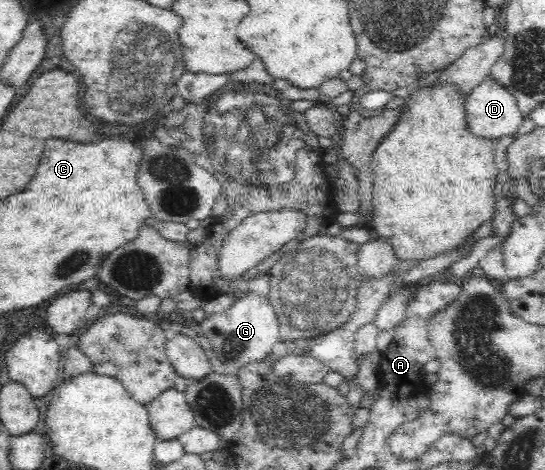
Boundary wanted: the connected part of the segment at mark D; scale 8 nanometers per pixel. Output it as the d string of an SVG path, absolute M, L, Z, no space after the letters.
M489 76L468 93L465 100L466 121L473 135L497 140L500 136L517 133L525 115L513 94L509 93L509 89L505 88L503 83Z

